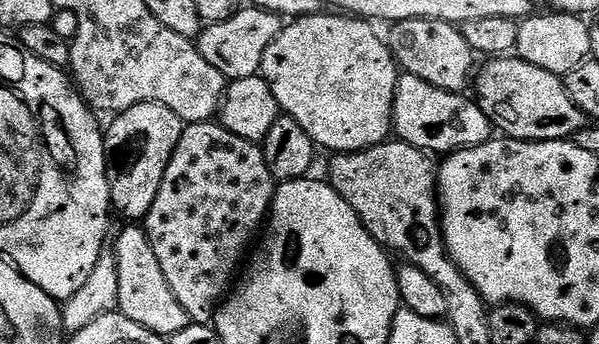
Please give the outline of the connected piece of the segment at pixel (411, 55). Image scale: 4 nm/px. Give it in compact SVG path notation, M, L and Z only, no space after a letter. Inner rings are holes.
M411 18L390 23L388 28L389 49L404 75L423 78L423 82L431 82L431 86L439 86L439 90L448 92L464 93L468 84L470 87L475 76L475 53L471 46L467 46L467 38L463 38L458 25L442 20Z

